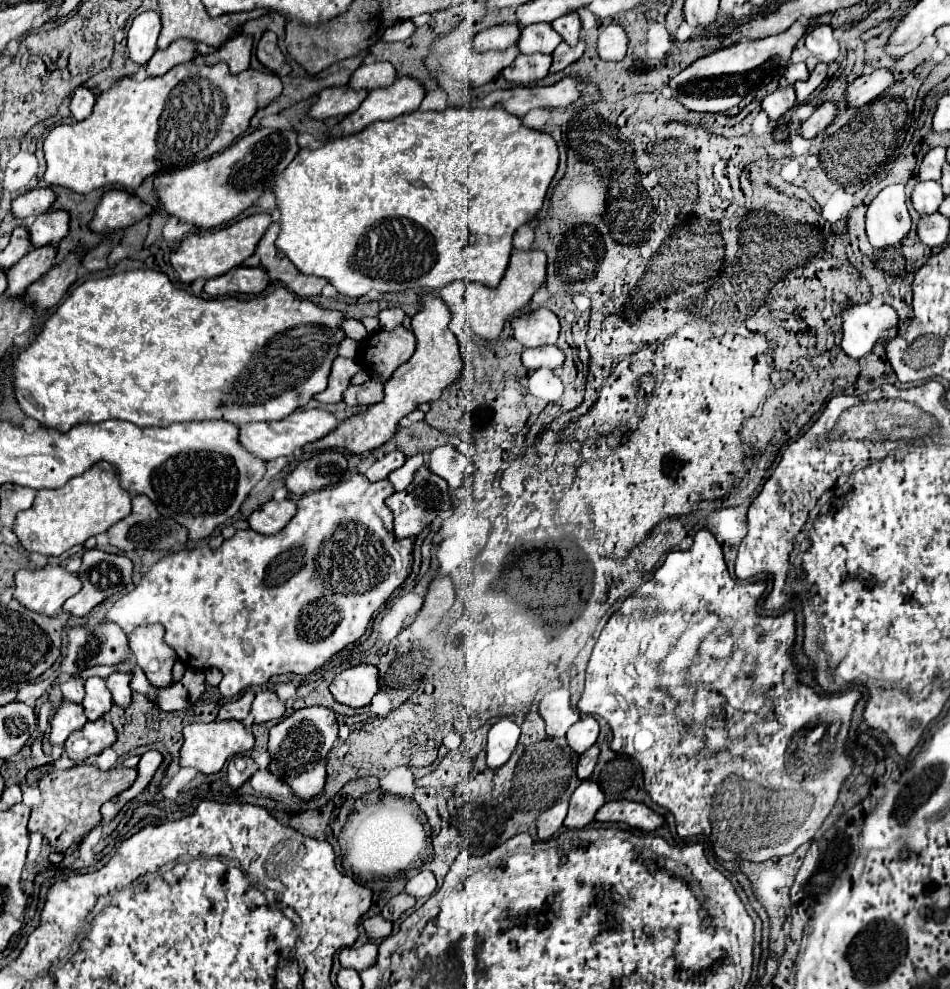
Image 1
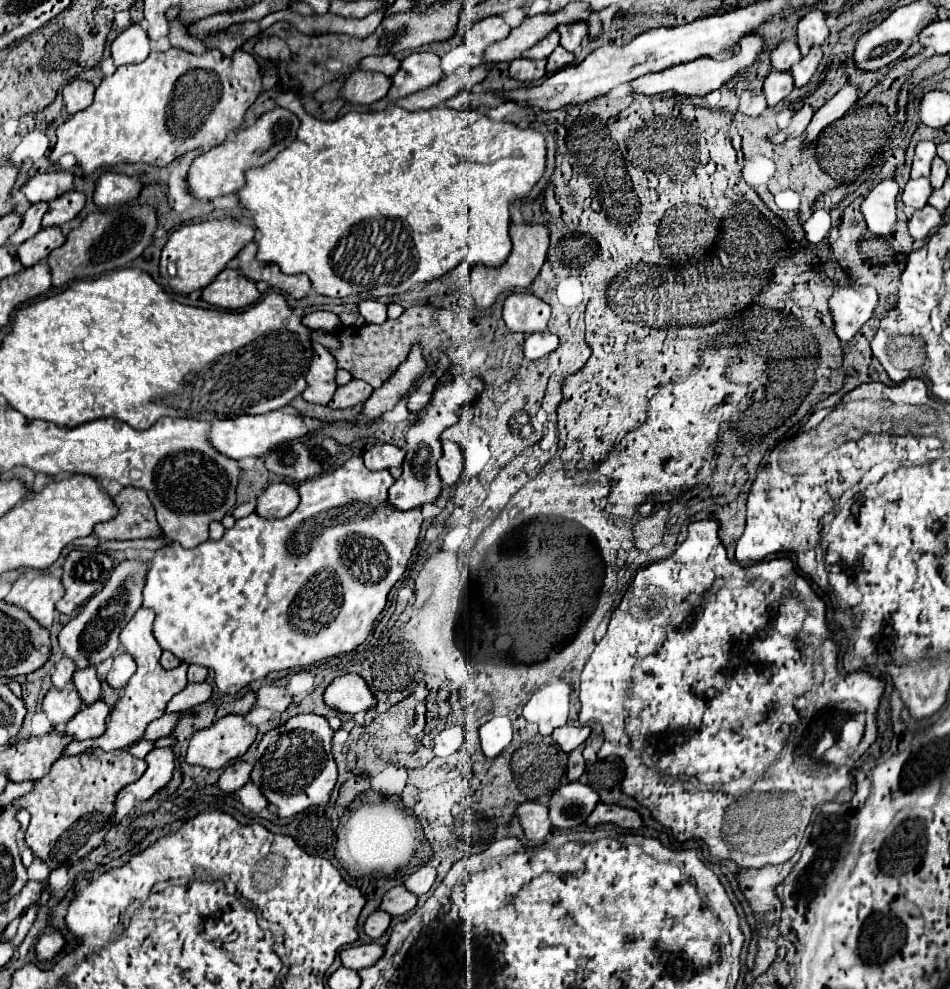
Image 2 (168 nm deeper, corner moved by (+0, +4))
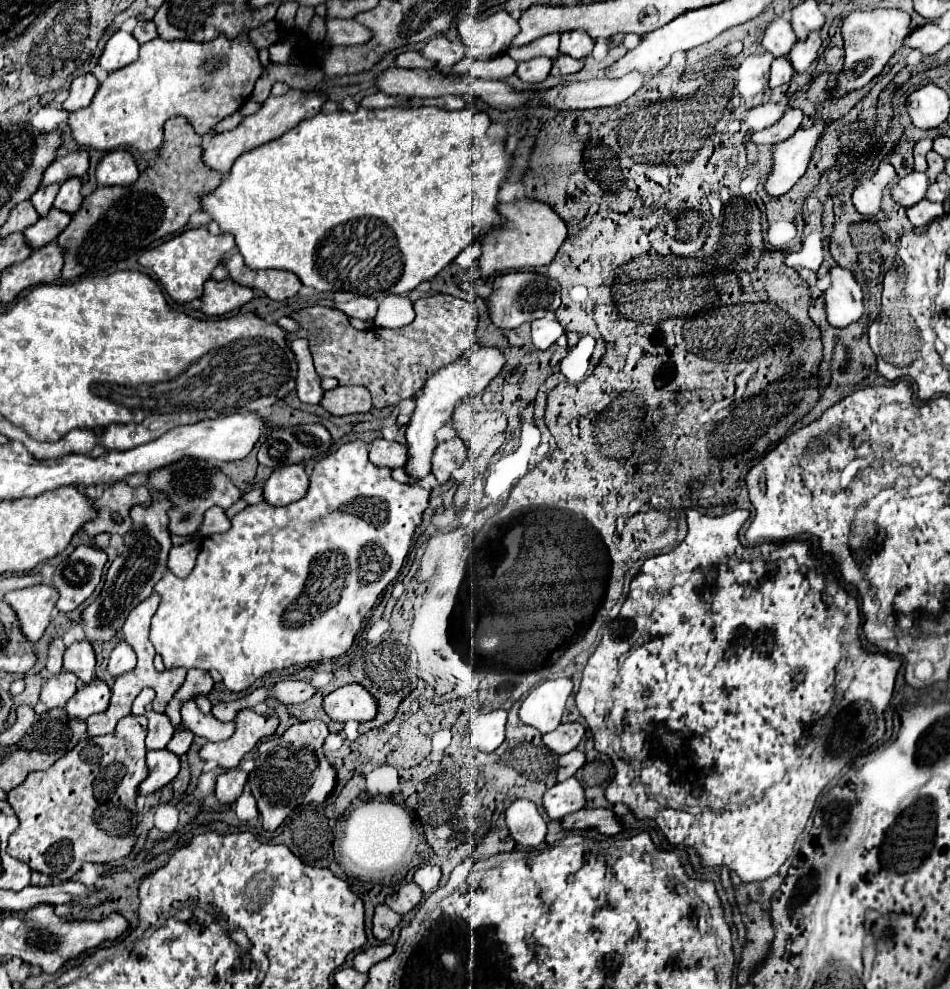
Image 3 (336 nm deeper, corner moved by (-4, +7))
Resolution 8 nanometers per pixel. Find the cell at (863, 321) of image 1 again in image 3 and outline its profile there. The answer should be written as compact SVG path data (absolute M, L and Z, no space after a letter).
M833 266L829 276L831 288L823 292L827 320L837 328L845 328L857 322L863 314L863 290L853 274L841 266Z

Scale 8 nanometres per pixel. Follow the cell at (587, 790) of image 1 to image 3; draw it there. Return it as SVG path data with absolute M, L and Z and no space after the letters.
M567 778L561 784L555 784L543 794L543 808L551 820L561 820L563 816L577 812L585 806L583 786L577 778Z

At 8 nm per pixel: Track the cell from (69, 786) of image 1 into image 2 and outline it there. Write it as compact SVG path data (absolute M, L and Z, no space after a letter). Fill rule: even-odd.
M87 749L81 755L57 759L53 769L35 783L31 793L13 801L13 805L31 813L31 823L25 833L31 851L51 869L57 869L75 863L91 849L99 847L113 815L117 791L137 781L145 769L147 763L133 757L129 751L103 753L101 749ZM77 851L81 851L81 855L77 855Z

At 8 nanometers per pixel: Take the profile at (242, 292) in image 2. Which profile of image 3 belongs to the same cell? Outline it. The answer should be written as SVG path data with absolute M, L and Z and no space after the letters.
M227 280L205 282L205 292L201 296L201 312L207 316L223 316L231 310L241 308L253 298L253 290L247 286L239 286Z

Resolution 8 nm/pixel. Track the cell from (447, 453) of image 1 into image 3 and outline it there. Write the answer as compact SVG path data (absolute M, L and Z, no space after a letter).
M459 436L447 442L441 442L433 452L431 474L437 478L439 484L445 484L451 478L451 472L459 468L467 460L467 456L469 456L469 450Z

